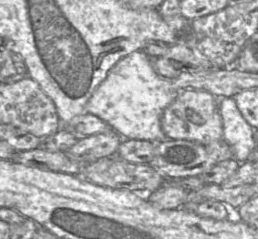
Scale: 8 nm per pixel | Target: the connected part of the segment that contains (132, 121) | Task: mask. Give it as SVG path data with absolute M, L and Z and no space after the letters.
M143 50L134 51L109 70L88 100L85 112L99 117L122 139L159 142L165 139L160 124L162 113L180 91L157 74L152 59Z

